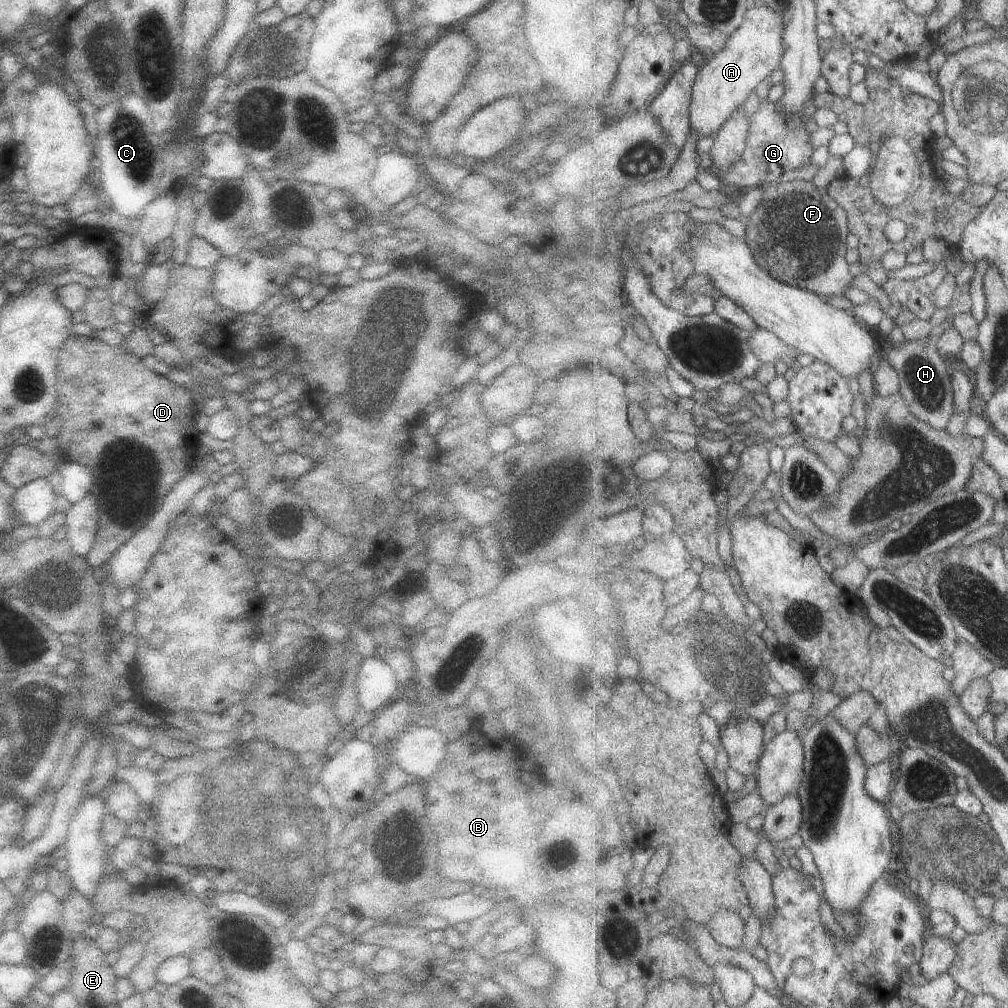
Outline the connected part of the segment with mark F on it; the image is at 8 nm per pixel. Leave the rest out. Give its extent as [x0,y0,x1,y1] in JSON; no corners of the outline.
[746,181,856,296]

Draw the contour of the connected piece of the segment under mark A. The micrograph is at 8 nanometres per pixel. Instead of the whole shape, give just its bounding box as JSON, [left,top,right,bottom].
[690,4,787,138]

